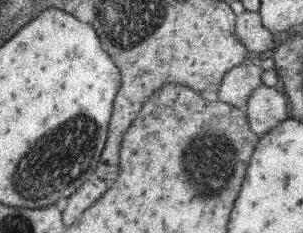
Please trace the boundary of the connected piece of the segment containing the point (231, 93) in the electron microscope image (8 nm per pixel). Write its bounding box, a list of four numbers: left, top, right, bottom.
[218,61,264,111]

